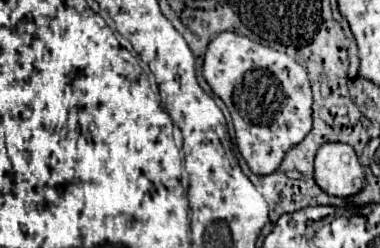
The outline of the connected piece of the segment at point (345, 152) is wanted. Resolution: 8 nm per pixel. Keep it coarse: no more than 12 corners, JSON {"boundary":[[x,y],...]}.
{"boundary":[[320,146],[314,180],[322,192],[348,198],[364,170],[352,146]]}

